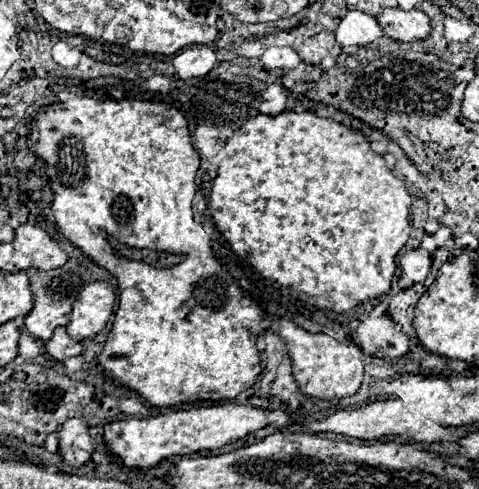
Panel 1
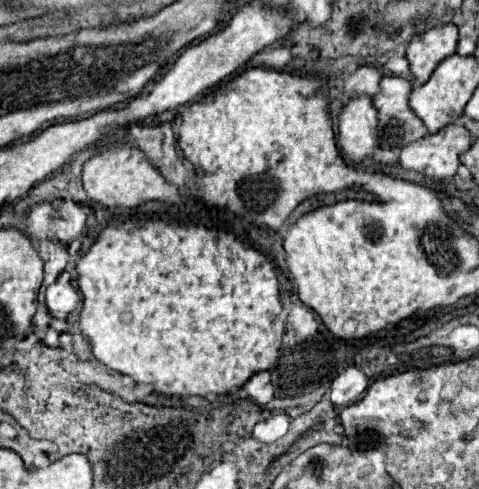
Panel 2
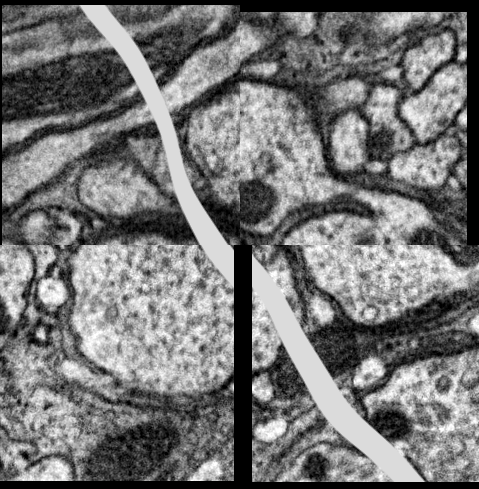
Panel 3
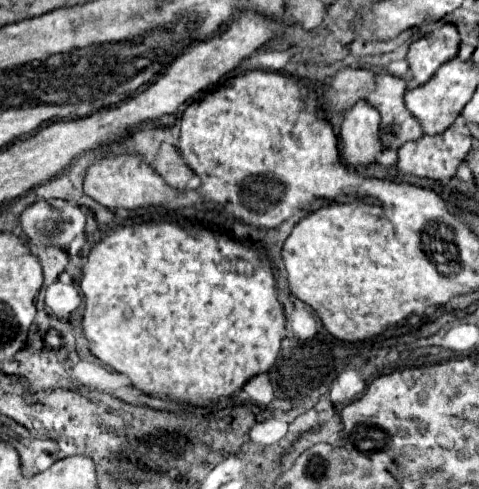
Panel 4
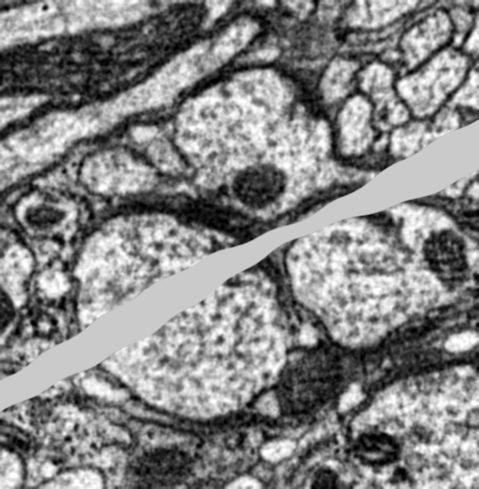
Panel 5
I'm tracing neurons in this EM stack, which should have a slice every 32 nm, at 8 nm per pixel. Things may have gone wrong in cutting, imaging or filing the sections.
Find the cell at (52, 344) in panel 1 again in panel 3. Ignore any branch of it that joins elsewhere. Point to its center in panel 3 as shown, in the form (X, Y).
(345, 93)

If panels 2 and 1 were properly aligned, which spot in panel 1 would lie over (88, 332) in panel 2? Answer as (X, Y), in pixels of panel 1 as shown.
(405, 223)

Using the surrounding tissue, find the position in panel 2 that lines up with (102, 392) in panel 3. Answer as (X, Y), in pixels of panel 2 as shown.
(119, 393)

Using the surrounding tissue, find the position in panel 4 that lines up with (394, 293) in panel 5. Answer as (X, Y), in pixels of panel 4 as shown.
(391, 287)

